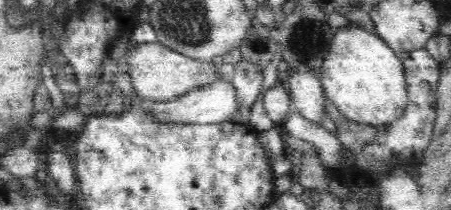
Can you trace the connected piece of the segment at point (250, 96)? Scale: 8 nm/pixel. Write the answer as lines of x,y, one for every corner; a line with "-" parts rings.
243,59
234,65
232,84
235,86
239,104
247,109
251,109
253,103
261,97
265,90
262,69

